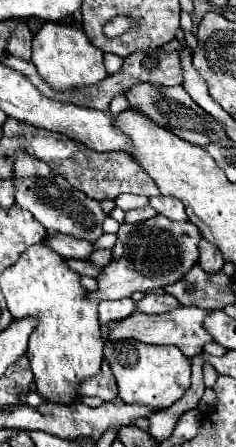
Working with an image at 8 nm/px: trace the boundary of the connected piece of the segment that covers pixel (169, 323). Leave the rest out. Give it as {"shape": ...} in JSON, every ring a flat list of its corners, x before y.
{"shape":[[178,307,170,313,162,315,146,315,140,311,134,311,128,319,110,323,108,339,110,341,122,341,122,339,134,339,150,345,176,345,186,357,194,357,202,353,202,345,212,341,210,335,206,335,206,329,202,327,202,319,208,315,208,311,200,307]]}

